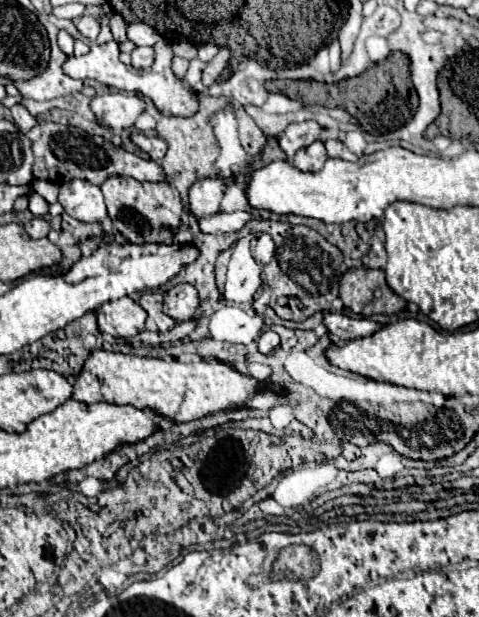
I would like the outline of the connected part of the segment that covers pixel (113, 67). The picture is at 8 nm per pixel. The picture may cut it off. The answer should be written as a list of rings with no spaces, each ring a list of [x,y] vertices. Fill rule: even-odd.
[[[160,39],[156,43],[156,63],[148,69],[136,69],[132,65],[124,65],[120,59],[118,59],[118,43],[116,41],[110,41],[110,43],[104,43],[104,45],[92,45],[90,53],[82,55],[82,57],[76,57],[76,55],[70,55],[64,63],[62,63],[62,71],[74,79],[96,79],[108,87],[114,87],[114,89],[122,89],[122,91],[140,91],[142,95],[148,95],[154,105],[164,113],[164,115],[182,115],[182,117],[188,117],[188,115],[194,115],[196,109],[198,109],[198,101],[194,97],[194,89],[190,87],[184,87],[184,83],[180,79],[176,79],[176,75],[172,73],[170,69],[170,59],[172,59],[172,49],[170,45]]]

